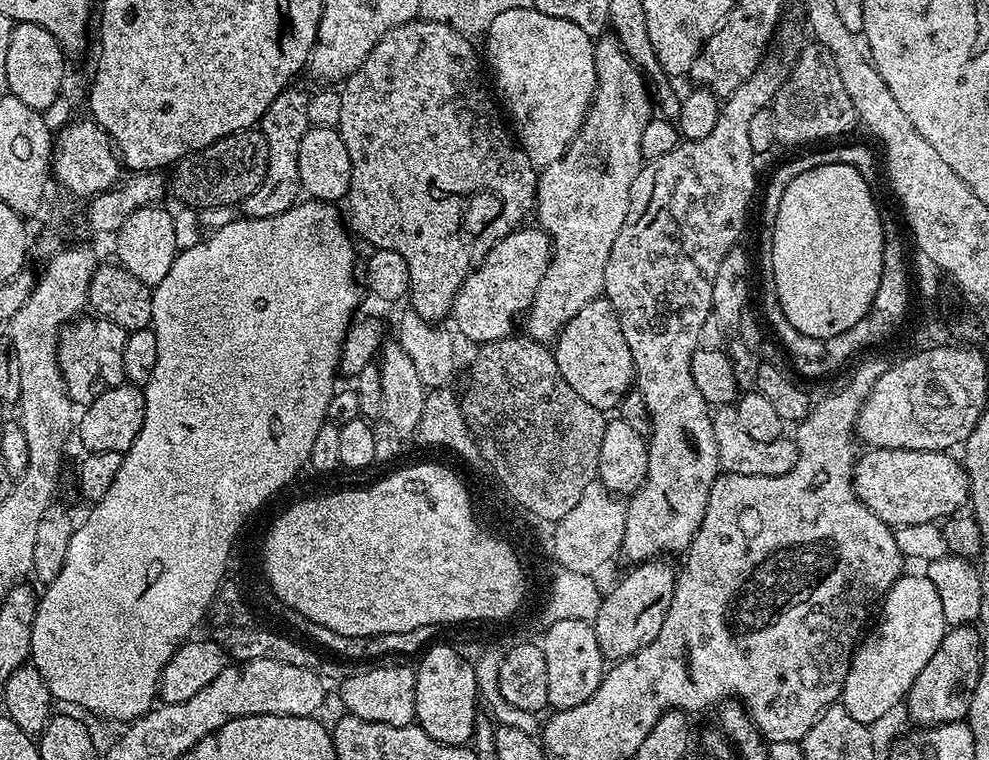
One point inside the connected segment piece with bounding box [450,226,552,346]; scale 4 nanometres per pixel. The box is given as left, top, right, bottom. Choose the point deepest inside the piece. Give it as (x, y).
(501, 288)

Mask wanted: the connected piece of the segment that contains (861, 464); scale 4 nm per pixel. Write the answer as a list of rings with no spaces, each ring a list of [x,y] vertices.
[[[872,448],[861,455],[852,469],[852,489],[872,513],[895,530],[915,524],[935,524],[957,515],[968,504],[968,475],[963,463],[948,452],[923,452],[897,448]]]

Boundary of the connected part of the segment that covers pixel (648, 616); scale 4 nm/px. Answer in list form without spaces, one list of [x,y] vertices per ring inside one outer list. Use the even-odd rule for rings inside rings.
[[[659,559],[645,560],[637,563],[612,589],[607,589],[601,599],[600,609],[592,624],[598,640],[601,654],[605,661],[615,662],[633,656],[642,650],[654,638],[658,638],[658,630],[662,630],[662,622],[666,622],[666,610],[670,610],[670,598],[674,598],[677,569],[667,568]]]

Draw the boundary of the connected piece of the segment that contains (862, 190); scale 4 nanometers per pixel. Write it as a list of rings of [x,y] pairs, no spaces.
[[[824,165],[814,170],[807,170],[790,182],[790,186],[783,191],[782,202],[778,205],[778,214],[771,221],[772,224],[772,253],[770,259],[774,266],[774,286],[778,290],[778,302],[782,302],[782,310],[786,318],[802,334],[810,338],[825,341],[842,334],[842,330],[850,330],[854,322],[861,320],[872,308],[874,294],[878,294],[878,286],[882,278],[882,250],[884,249],[884,233],[886,225],[880,221],[880,212],[876,209],[876,200],[872,197],[873,185],[859,168],[850,165]]]

